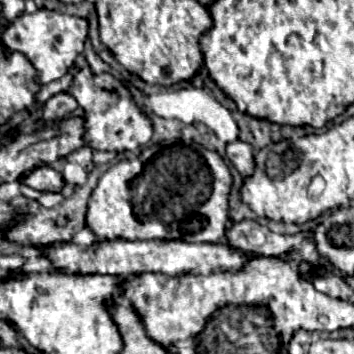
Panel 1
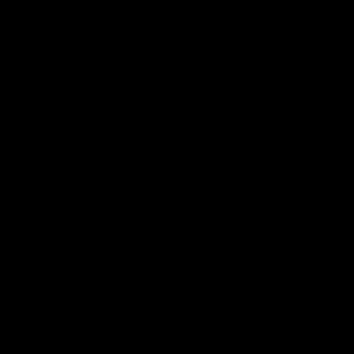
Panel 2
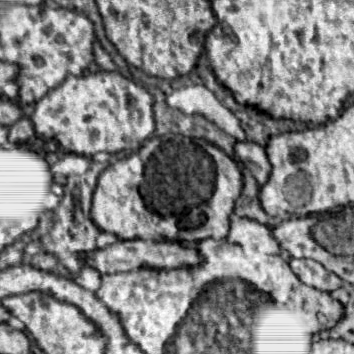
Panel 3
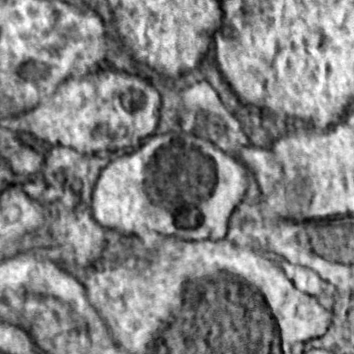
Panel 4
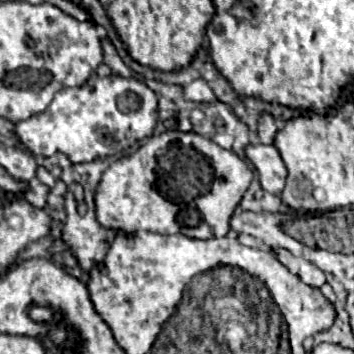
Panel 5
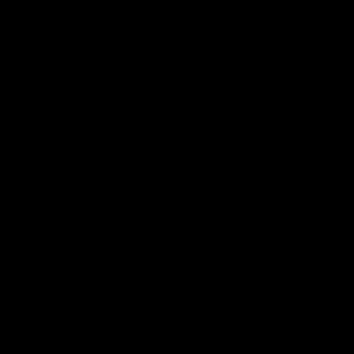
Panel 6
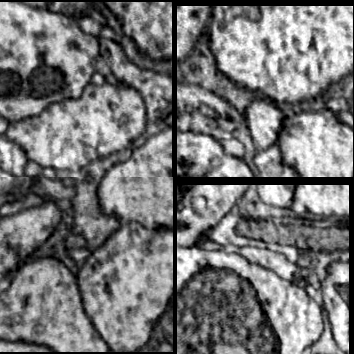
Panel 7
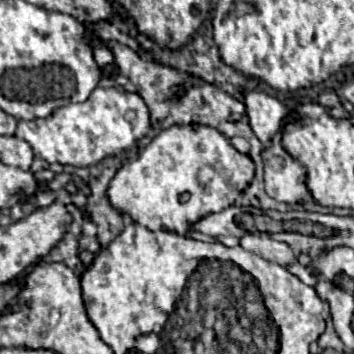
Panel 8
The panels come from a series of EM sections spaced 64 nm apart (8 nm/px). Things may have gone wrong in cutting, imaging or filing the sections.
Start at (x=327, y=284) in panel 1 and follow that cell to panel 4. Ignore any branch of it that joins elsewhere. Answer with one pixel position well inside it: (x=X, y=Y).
(x=305, y=280)

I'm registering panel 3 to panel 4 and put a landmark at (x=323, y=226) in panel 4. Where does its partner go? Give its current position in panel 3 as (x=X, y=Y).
(x=325, y=219)

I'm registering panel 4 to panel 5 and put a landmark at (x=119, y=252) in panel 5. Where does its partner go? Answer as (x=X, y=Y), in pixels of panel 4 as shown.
(x=115, y=249)

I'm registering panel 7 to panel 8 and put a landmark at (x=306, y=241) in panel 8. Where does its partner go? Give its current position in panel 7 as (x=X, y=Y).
(x=301, y=249)

